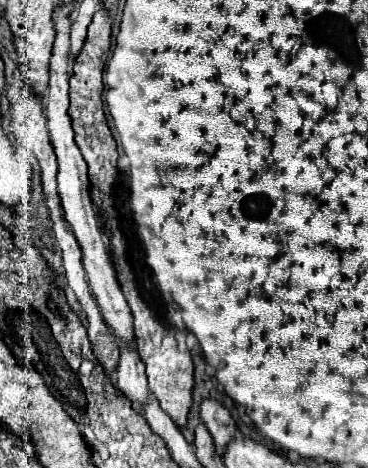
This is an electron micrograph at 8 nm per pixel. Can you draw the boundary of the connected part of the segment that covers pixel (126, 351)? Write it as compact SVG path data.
M120 344L120 364L118 364L116 386L120 388L122 394L136 400L138 404L144 404L150 396L144 364L134 344Z

